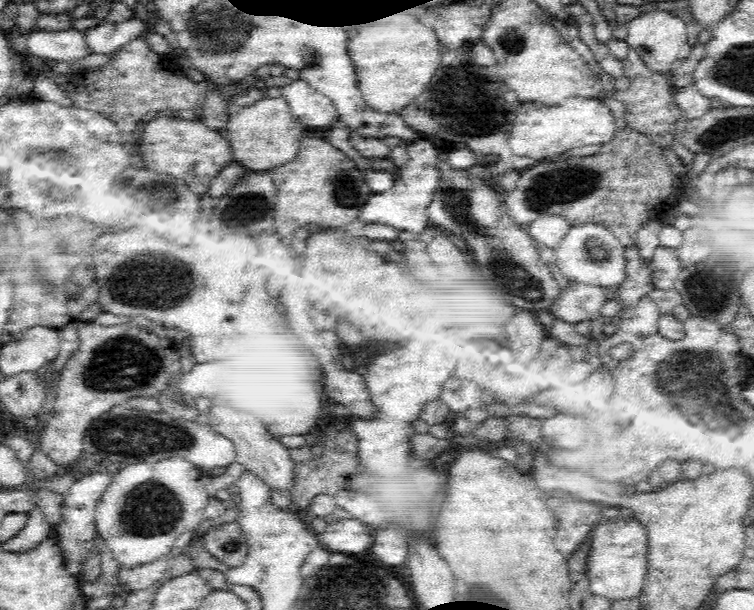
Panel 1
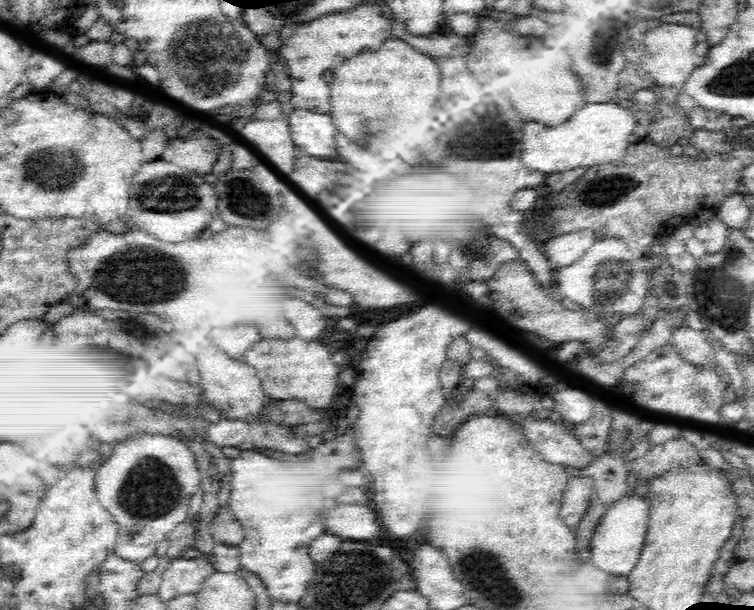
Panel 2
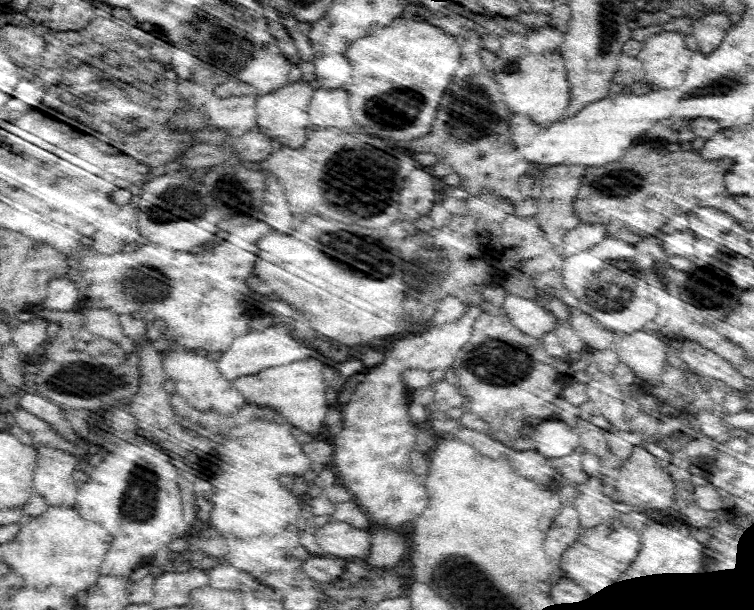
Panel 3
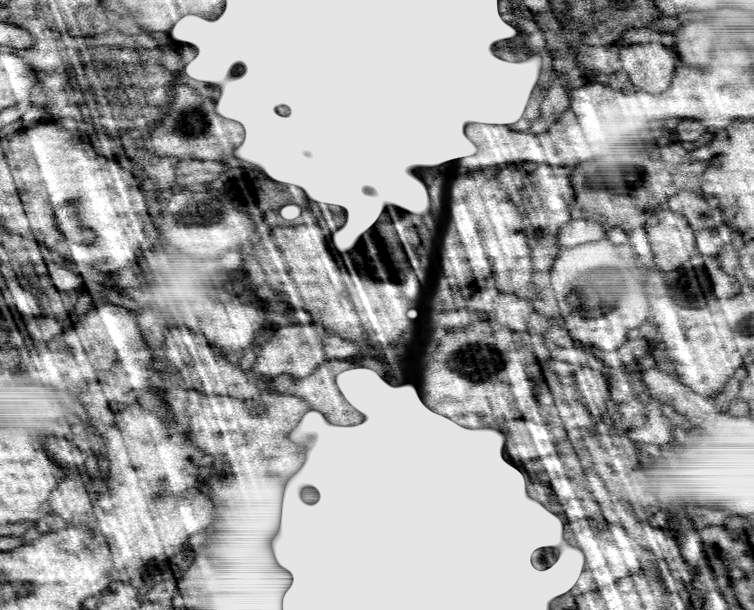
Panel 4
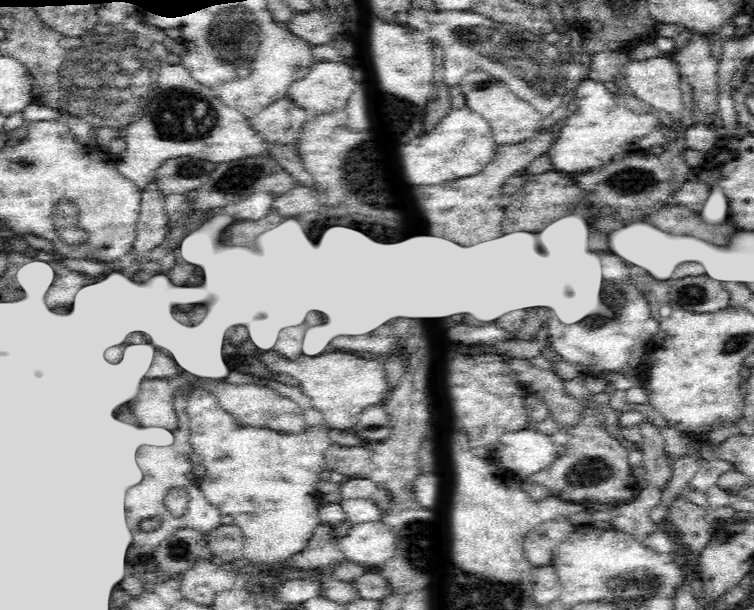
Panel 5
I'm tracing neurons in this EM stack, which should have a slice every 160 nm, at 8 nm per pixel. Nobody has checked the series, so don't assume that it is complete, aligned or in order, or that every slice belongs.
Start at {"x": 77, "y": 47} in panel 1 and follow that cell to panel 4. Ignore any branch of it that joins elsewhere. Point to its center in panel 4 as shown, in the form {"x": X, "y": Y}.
{"x": 0, "y": 34}

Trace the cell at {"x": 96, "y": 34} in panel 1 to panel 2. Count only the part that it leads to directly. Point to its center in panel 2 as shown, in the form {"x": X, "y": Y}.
{"x": 44, "y": 66}

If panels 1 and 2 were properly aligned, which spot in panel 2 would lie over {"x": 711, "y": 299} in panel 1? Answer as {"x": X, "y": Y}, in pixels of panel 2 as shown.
{"x": 724, "y": 305}

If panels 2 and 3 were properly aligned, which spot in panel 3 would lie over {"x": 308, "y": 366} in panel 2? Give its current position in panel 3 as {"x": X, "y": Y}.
{"x": 289, "y": 392}

